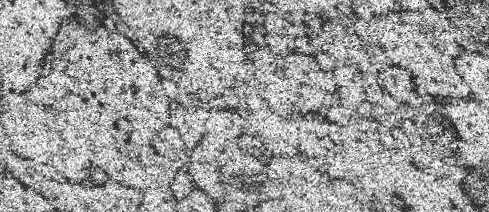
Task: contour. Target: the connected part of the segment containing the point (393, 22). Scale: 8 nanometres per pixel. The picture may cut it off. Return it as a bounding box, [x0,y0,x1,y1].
[375,17,469,99]

